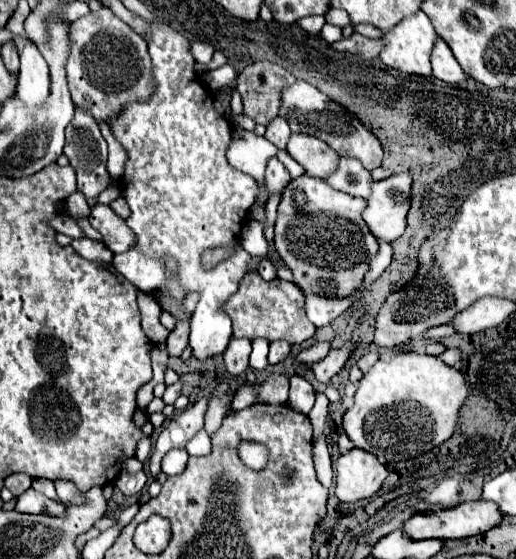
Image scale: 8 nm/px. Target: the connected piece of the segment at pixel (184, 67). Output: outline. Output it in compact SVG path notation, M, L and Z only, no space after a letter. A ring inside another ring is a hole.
M145 19L145 23L147 23L149 29L151 29L149 35L147 35L147 41L149 41L149 55L151 55L151 61L153 61L151 79L153 79L153 87L155 87L155 89L153 89L153 93L151 93L151 97L149 97L147 101L129 103L129 105L125 105L121 111L117 111L113 117L109 117L109 121L107 121L107 123L109 123L109 129L111 129L111 133L113 133L113 137L121 143L121 147L123 147L125 153L127 153L127 163L125 163L125 173L123 173L123 175L125 175L125 177L123 177L123 193L125 193L125 201L127 201L127 205L129 205L129 209L131 209L131 215L129 215L129 219L127 219L127 227L135 233L135 245L133 245L129 251L125 251L125 253L115 255L115 257L113 257L113 265L115 265L115 269L117 269L127 281L131 281L135 287L143 289L145 293L153 293L153 291L161 289L163 285L169 283L169 279L177 279L177 283L183 287L185 293L199 293L199 303L197 303L197 309L195 309L193 321L191 321L189 345L193 347L193 355L195 355L197 359L205 359L205 357L215 357L215 355L223 353L225 347L227 347L227 341L231 339L231 319L229 319L229 315L223 311L223 305L225 305L227 299L239 289L239 283L241 283L243 275L249 271L251 255L241 247L241 243L239 243L239 233L241 233L241 229L243 229L243 221L247 221L249 207L251 207L253 201L255 201L257 185L255 185L255 179L253 179L253 177L249 177L249 175L245 175L243 171L237 171L235 167L231 167L229 161L227 161L227 157L225 157L225 153L227 153L227 149L229 149L229 145L231 145L231 139L233 139L233 137L231 137L231 135L233 135L231 123L229 123L227 119L223 119L223 115L219 115L219 111L215 111L213 93L203 85L201 77L195 73L195 59L193 59L193 53L191 53L191 41L189 41L185 35L181 35L179 31L175 31L171 25L163 23L163 21L149 21L149 19ZM223 245L231 245L231 247L233 247L233 253L231 253L227 259L219 261L219 263L217 263L215 267L211 267L211 269L203 267L203 261L201 261L203 253L205 253L205 251L211 251L211 249L215 249L215 247L223 247ZM167 257L173 257L173 259L175 259L175 263L177 263L177 273L167 271Z

